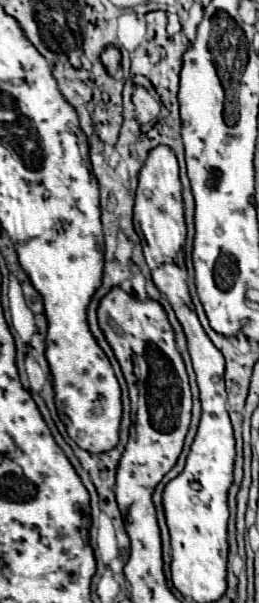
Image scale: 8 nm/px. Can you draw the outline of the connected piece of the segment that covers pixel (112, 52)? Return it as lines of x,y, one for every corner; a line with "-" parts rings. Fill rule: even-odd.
116,46
107,47
101,54
101,61
108,74
114,76
120,70
120,50

